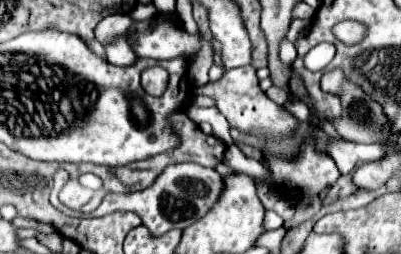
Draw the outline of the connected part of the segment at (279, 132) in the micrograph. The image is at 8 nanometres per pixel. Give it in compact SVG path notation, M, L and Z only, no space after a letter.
M237 67L237 69L229 69L221 81L217 83L209 83L205 87L197 89L199 95L209 95L217 101L217 109L225 115L225 119L229 121L231 127L253 133L257 137L265 137L267 141L275 141L275 139L283 139L289 133L295 131L297 127L297 119L293 115L289 115L287 111L283 111L277 103L273 103L259 87L259 79L255 75L253 67Z

